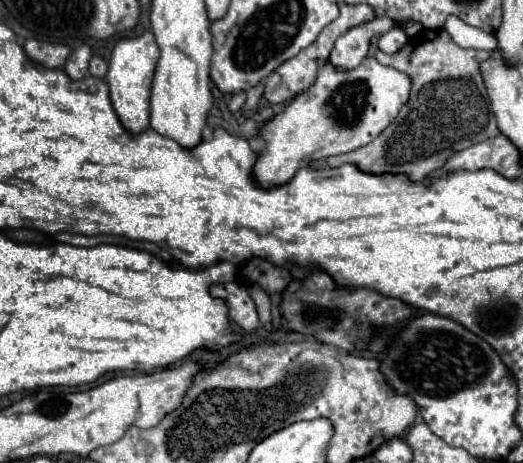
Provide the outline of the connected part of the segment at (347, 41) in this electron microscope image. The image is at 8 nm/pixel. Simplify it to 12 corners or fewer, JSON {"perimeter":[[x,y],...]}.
{"perimeter":[[373,18],[337,38],[329,62],[357,68],[371,38],[393,28],[389,18]]}

